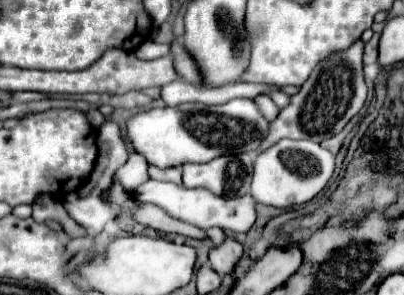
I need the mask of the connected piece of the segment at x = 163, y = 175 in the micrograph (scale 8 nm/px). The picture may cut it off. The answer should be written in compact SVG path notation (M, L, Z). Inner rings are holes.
M149 166L149 178L153 178L153 180L173 182L173 184L181 184L181 170L179 170L179 168L159 170L159 168L155 168L155 166Z

